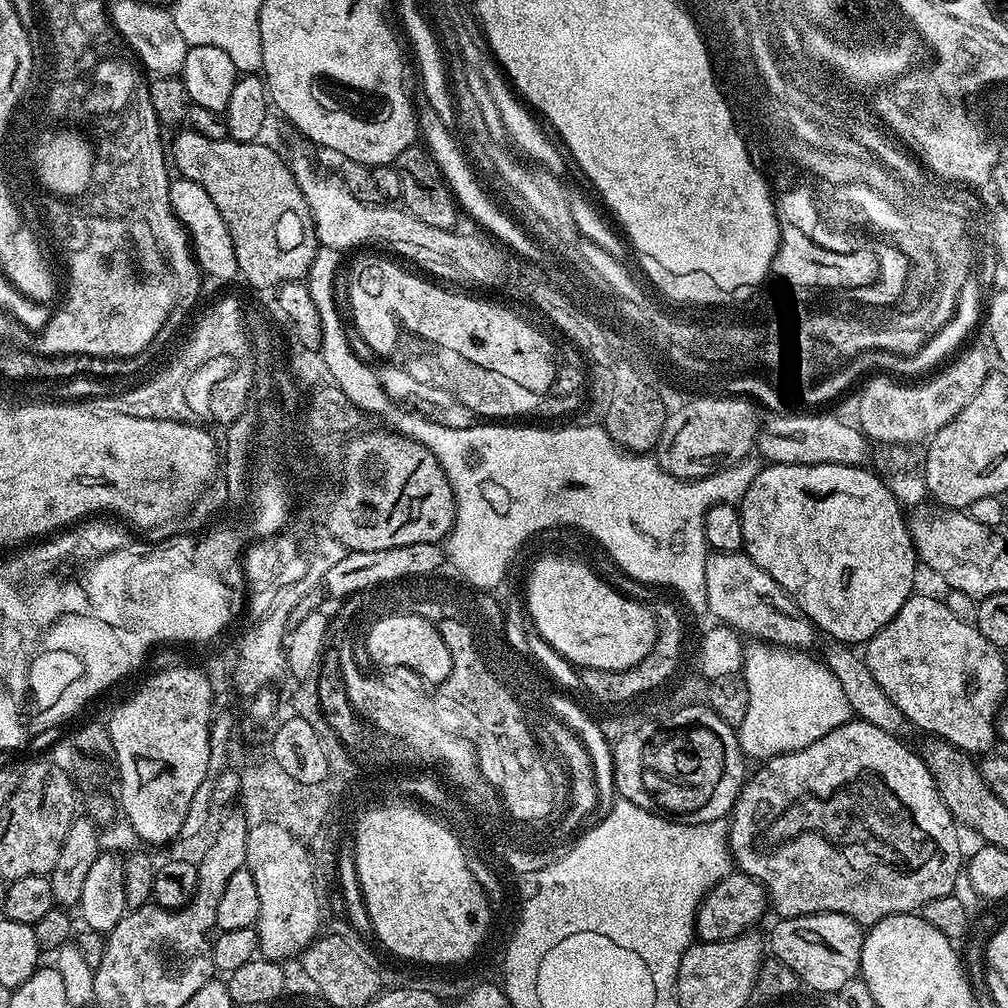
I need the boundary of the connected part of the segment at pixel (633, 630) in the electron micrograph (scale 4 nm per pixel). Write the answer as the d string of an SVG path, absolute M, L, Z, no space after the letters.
M544 556L528 576L528 612L539 639L549 649L563 656L577 669L624 671L638 666L655 646L656 622L651 607L643 608L636 600L615 592L600 576L595 576L584 564L564 556Z

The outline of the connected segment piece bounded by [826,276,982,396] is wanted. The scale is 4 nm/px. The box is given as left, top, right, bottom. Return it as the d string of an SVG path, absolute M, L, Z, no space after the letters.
M977 277L966 279L962 286L962 293L958 295L956 300L956 308L954 313L943 325L923 343L921 343L913 352L907 355L900 355L897 352L888 352L882 350L874 350L862 352L858 354L853 361L847 363L846 368L841 368L841 371L834 374L827 383L827 393L832 393L836 396L844 393L852 384L859 382L867 376L873 374L890 375L895 378L910 380L920 378L928 373L931 373L938 365L941 365L948 357L948 354L953 355L962 345L962 340L970 333L977 320L982 316L982 302L980 306L980 286L977 282Z

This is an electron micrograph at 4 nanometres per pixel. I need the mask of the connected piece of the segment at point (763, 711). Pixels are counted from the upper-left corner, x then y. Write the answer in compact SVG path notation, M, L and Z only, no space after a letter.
M761 642L745 647L742 684L747 707L736 729L737 740L747 759L756 758L756 761L763 762L783 753L804 749L818 738L824 737L830 730L837 729L853 719L852 707L838 683L838 678L817 657L814 659L808 655L810 654L802 650L772 647Z

